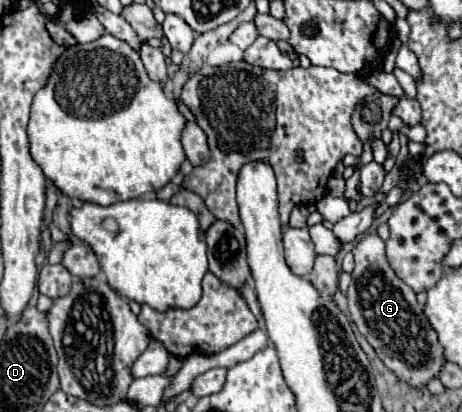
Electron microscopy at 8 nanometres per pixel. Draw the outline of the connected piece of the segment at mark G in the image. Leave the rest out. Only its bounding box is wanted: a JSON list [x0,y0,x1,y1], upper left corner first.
[347,232,445,386]

